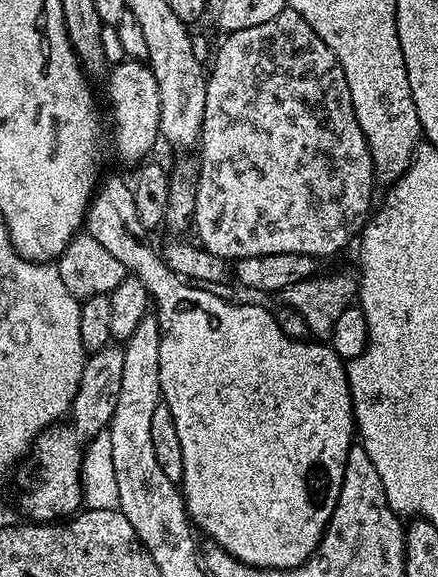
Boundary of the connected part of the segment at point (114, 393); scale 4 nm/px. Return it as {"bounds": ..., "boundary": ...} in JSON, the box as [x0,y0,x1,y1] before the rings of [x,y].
{"bounds":[20,343,123,523],"boundary":[[[112,343],[91,354],[84,362],[80,386],[72,400],[72,422],[69,425],[53,424],[36,438],[30,450],[30,457],[36,460],[36,478],[20,497],[21,507],[32,516],[29,518],[33,522],[56,523],[71,518],[81,508],[80,500],[86,497],[80,476],[80,469],[84,466],[84,451],[92,438],[107,430],[114,415],[114,407],[118,407],[123,359],[123,348]]]}

